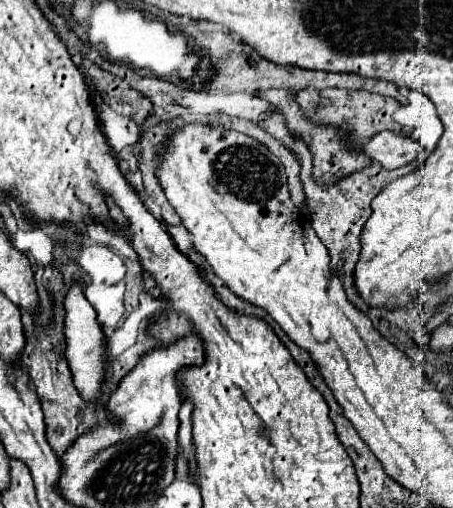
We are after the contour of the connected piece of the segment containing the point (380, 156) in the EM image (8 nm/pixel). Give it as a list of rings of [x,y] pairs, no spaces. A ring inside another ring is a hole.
[[[381,131],[361,147],[371,161],[381,163],[385,169],[397,169],[411,163],[421,149],[419,141],[393,131]]]

